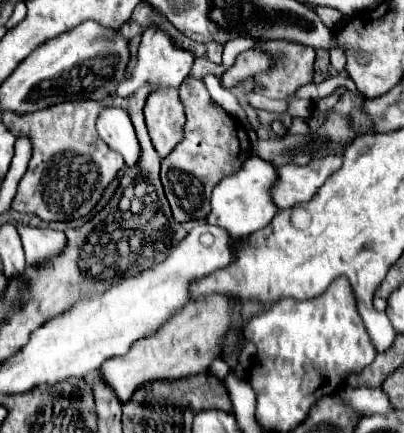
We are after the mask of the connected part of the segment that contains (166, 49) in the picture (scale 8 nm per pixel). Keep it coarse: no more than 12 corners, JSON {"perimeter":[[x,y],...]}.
{"perimeter":[[149,28],[131,76],[117,94],[141,86],[177,90],[189,76],[191,52]]}

